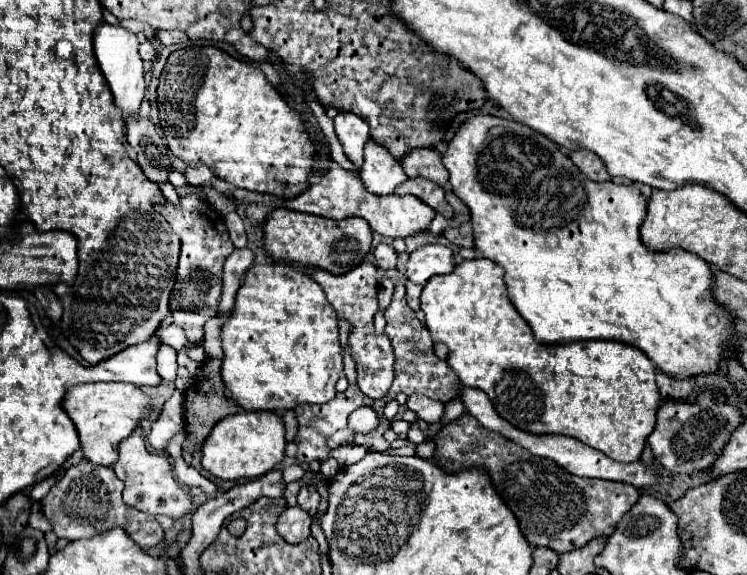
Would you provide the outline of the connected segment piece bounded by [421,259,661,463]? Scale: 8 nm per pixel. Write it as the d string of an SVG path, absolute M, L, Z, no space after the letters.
M473 259L457 265L449 275L431 277L423 287L421 311L425 313L425 327L429 329L433 341L441 341L449 347L449 367L461 375L461 383L465 387L485 391L497 413L513 427L533 435L567 435L615 461L637 461L643 453L647 437L655 427L655 415L661 401L655 383L657 367L653 367L653 361L649 361L643 351L613 341L561 345L537 343L531 327L509 301L503 275L505 271L497 263L489 259Z

